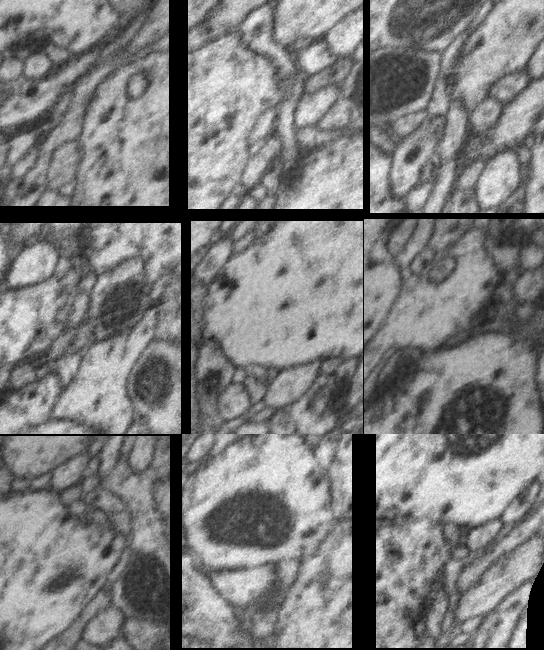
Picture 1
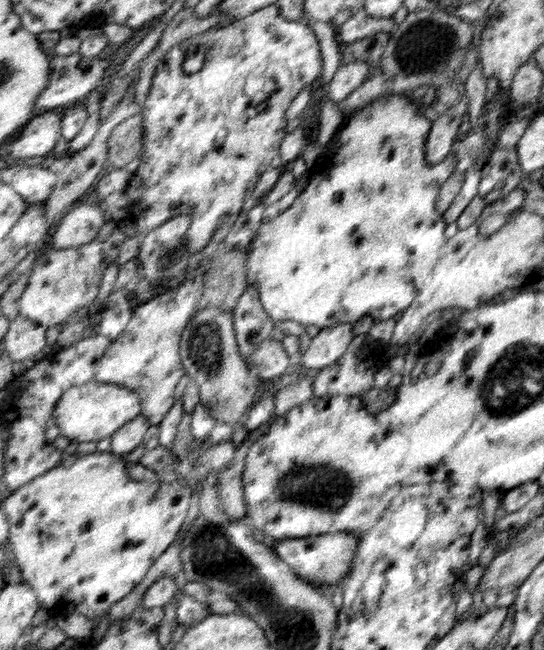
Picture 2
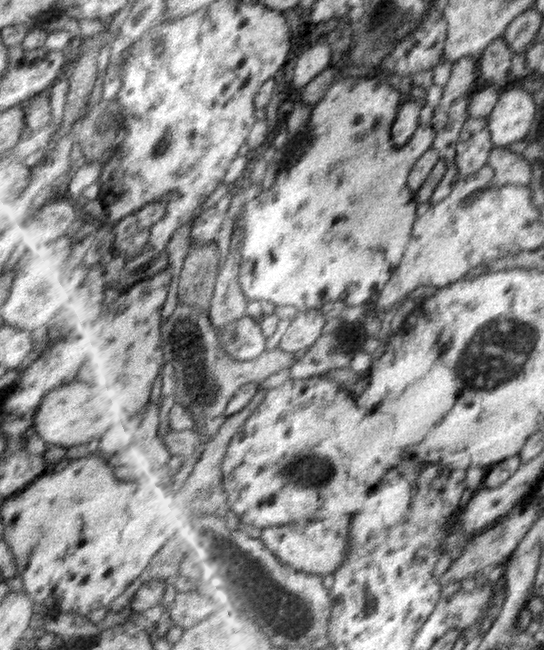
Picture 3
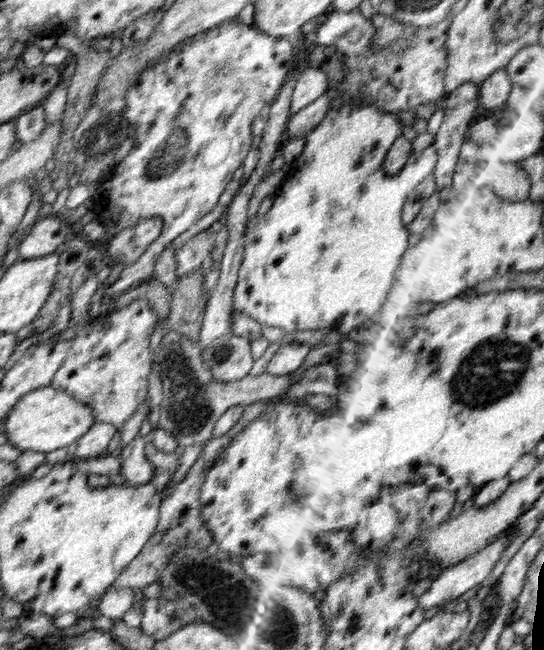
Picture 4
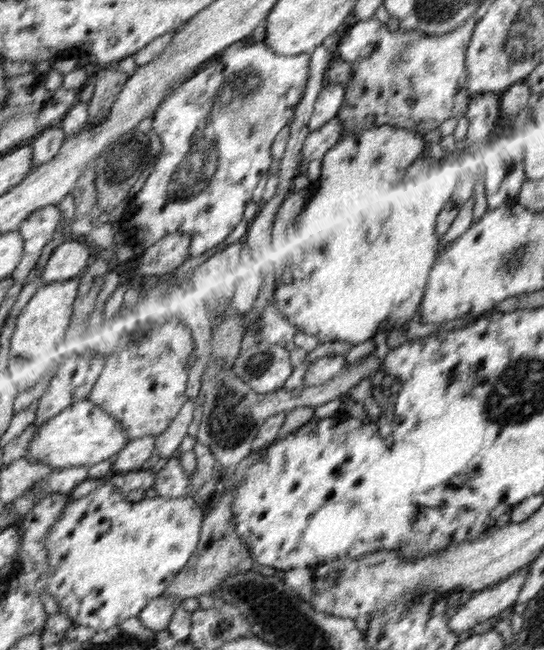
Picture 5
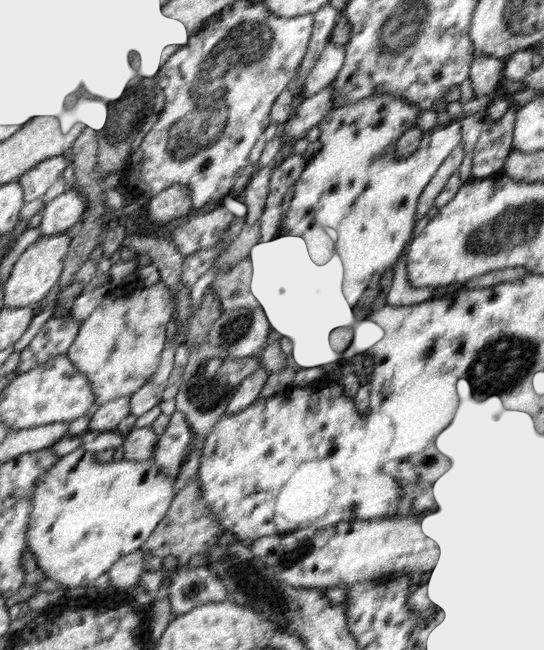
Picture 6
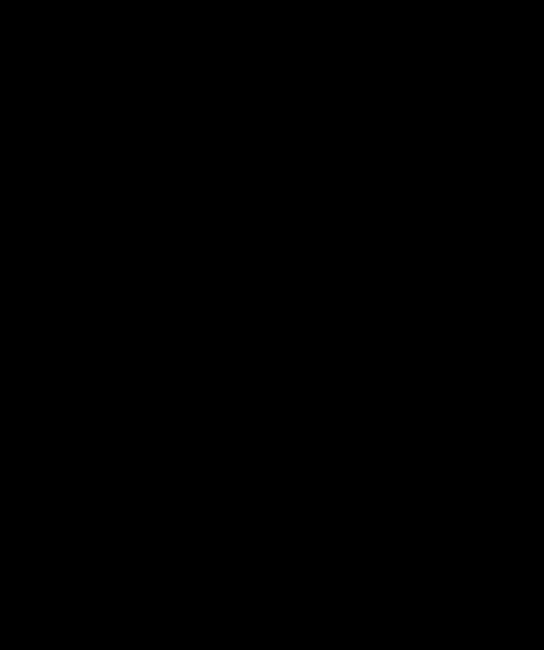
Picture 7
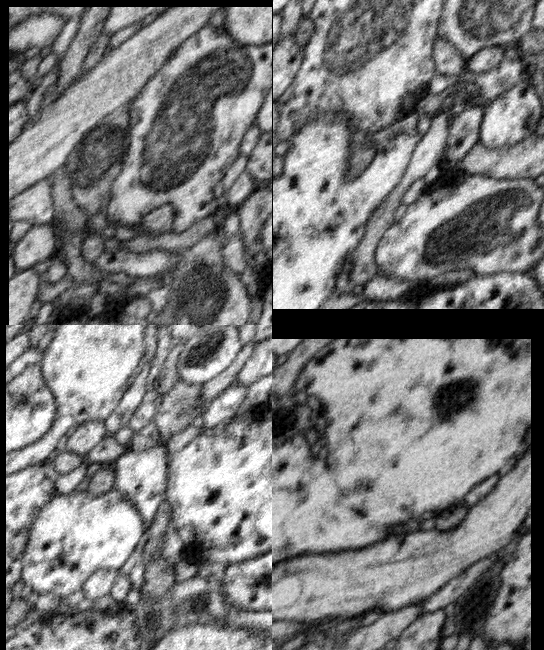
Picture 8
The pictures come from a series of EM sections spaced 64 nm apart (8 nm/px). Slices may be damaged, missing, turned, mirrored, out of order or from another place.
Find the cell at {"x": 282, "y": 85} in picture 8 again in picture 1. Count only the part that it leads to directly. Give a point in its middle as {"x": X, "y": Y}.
{"x": 311, "y": 108}

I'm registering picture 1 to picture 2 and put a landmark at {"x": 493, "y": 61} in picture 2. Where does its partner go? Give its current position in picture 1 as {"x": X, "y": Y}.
{"x": 455, "y": 97}

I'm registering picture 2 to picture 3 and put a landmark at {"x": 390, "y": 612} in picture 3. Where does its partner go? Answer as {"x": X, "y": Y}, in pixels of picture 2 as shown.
{"x": 401, "y": 633}

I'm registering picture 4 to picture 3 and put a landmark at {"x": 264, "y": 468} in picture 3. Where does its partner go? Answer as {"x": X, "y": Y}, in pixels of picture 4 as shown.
{"x": 250, "y": 491}

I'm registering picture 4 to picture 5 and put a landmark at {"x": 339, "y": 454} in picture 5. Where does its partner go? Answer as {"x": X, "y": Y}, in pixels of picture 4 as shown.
{"x": 298, "y": 445}

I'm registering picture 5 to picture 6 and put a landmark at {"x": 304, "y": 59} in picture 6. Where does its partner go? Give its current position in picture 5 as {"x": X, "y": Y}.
{"x": 301, "y": 99}

